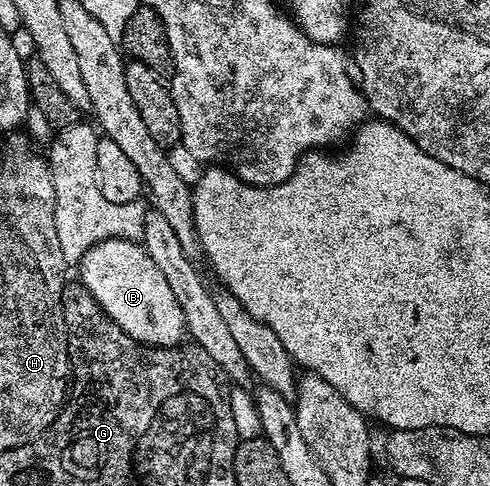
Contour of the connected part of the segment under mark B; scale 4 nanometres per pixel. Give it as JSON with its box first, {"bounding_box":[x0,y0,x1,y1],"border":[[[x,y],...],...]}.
{"bounding_box":[78,238,188,347],"border":[[[108,238],[105,242],[94,244],[90,252],[78,264],[79,282],[88,289],[90,296],[106,312],[108,319],[126,336],[130,336],[134,341],[140,342],[144,346],[170,346],[179,347],[185,341],[188,325],[182,316],[182,308],[178,308],[178,296],[174,296],[170,284],[166,284],[166,276],[158,269],[158,264],[148,253],[144,251],[143,245],[139,241],[131,238]]]}

